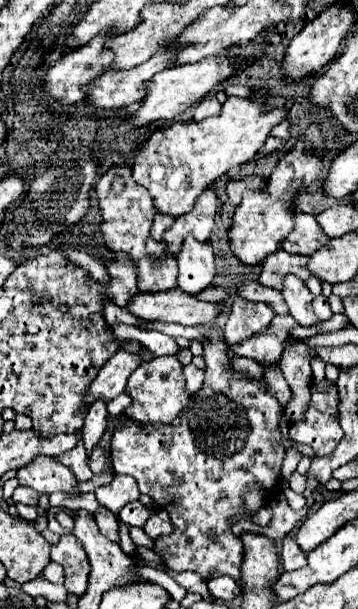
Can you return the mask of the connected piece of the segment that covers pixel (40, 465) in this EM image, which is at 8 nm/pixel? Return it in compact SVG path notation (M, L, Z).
M40 455L22 469L18 469L18 481L20 485L36 489L38 493L54 493L54 491L70 495L80 493L74 473L66 465L54 461L54 457L48 455Z

